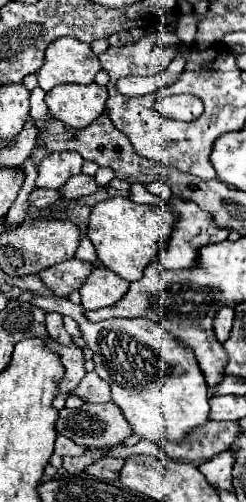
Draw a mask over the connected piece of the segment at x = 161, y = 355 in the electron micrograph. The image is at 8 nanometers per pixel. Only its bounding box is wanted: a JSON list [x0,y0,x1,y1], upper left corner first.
[32,297,210,443]

